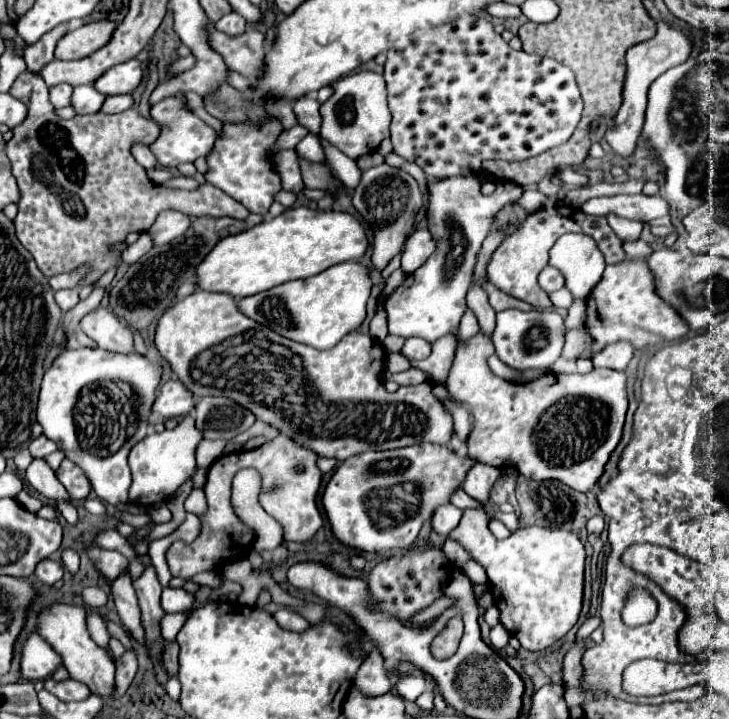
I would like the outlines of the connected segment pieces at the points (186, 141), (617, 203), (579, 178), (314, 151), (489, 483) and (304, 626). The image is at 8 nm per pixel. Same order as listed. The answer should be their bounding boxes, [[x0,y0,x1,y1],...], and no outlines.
[[151,97,217,169],[581,193,669,221],[559,167,587,185],[295,133,325,163],[463,463,501,503],[273,607,311,633]]

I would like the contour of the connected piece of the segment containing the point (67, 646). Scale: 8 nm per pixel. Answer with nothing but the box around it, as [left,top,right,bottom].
[39,605,115,699]

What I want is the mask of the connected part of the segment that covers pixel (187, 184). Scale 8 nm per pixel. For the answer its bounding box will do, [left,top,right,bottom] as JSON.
[165,177,201,189]

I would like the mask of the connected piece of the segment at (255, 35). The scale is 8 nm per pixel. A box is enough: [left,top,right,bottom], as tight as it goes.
[205,23,265,81]

